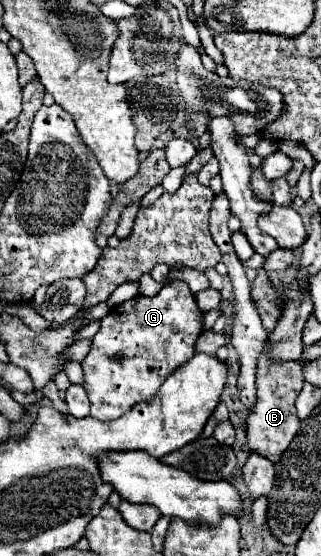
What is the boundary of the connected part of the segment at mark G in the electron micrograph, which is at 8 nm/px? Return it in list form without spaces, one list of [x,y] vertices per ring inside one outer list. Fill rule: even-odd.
[[[183,281],[169,283],[159,291],[155,297],[135,297],[129,299],[109,311],[107,317],[101,321],[99,333],[93,337],[93,349],[83,359],[83,371],[85,371],[85,391],[91,399],[91,417],[99,421],[113,421],[125,415],[131,407],[137,403],[149,403],[159,387],[163,385],[165,377],[173,373],[177,367],[181,367],[185,361],[189,361],[195,355],[195,341],[203,331],[201,323],[203,313],[199,311],[195,297]],[[115,355],[123,355],[121,361],[115,359]]]

